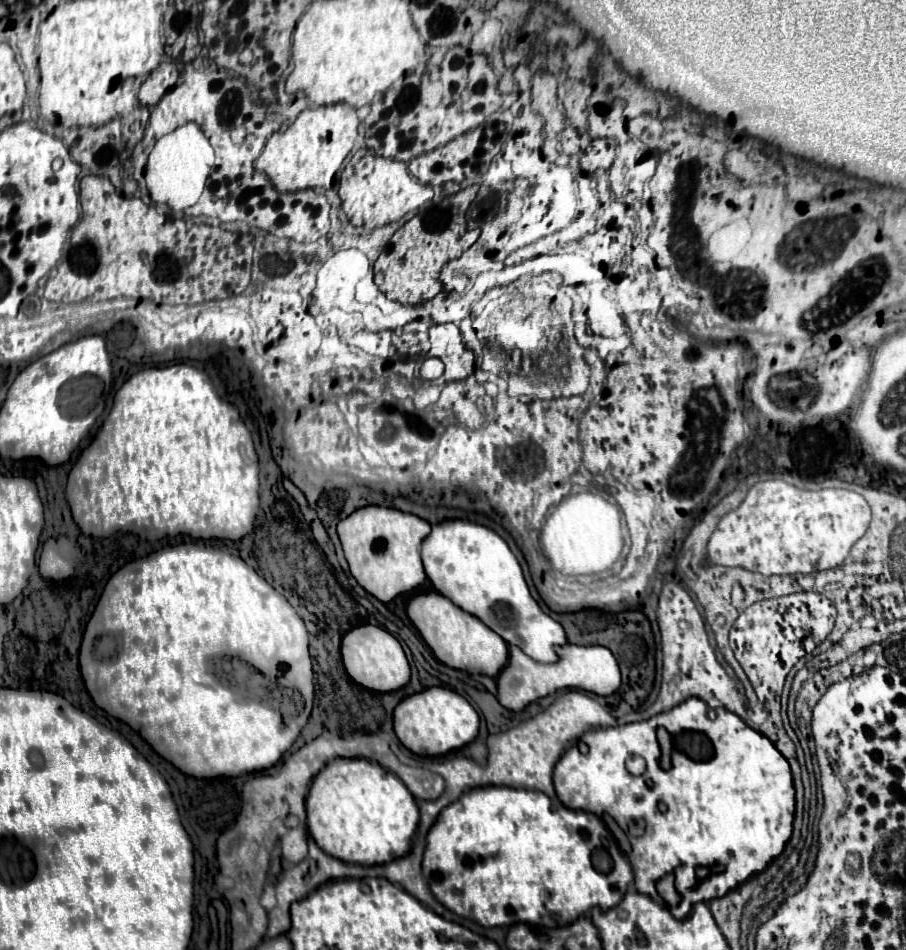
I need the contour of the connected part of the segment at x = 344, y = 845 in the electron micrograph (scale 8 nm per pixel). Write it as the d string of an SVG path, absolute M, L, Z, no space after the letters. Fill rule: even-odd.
M333 758L311 782L305 798L307 830L331 856L373 866L401 858L417 830L419 808L413 794L393 772L365 758Z

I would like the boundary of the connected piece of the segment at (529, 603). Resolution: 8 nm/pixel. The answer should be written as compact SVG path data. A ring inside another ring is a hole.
M469 520L433 524L421 542L421 560L433 588L465 612L477 616L507 644L519 646L537 662L555 662L557 646L565 646L561 624L549 618L529 594L521 566L507 542L491 528Z

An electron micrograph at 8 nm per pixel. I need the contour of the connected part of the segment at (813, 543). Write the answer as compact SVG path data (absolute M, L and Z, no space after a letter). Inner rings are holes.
M783 480L755 484L739 508L727 512L709 540L709 560L721 566L741 566L761 574L811 574L837 568L847 558L851 546L865 534L871 510L865 498L851 490L801 490Z

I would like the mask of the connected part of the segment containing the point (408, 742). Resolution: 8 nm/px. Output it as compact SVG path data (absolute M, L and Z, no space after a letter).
M441 686L427 688L411 694L395 706L393 712L395 734L405 748L419 756L443 756L469 744L479 732L479 714L475 708L457 692Z

